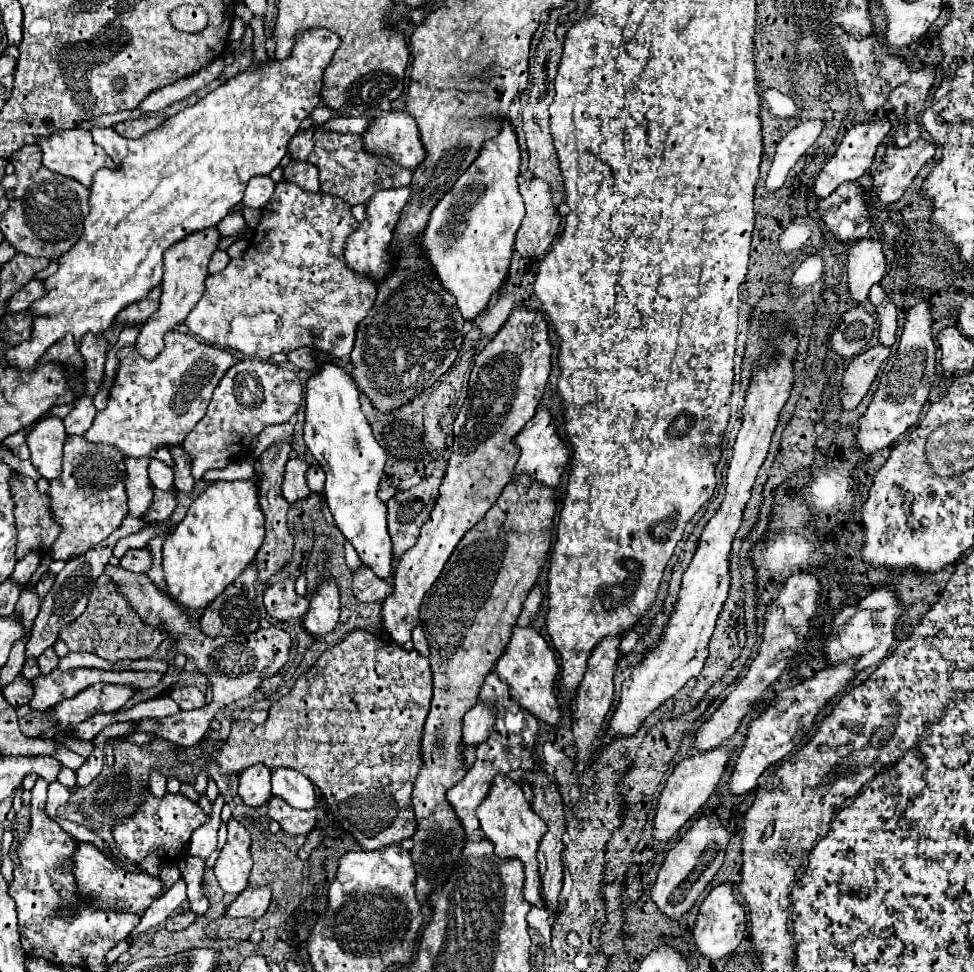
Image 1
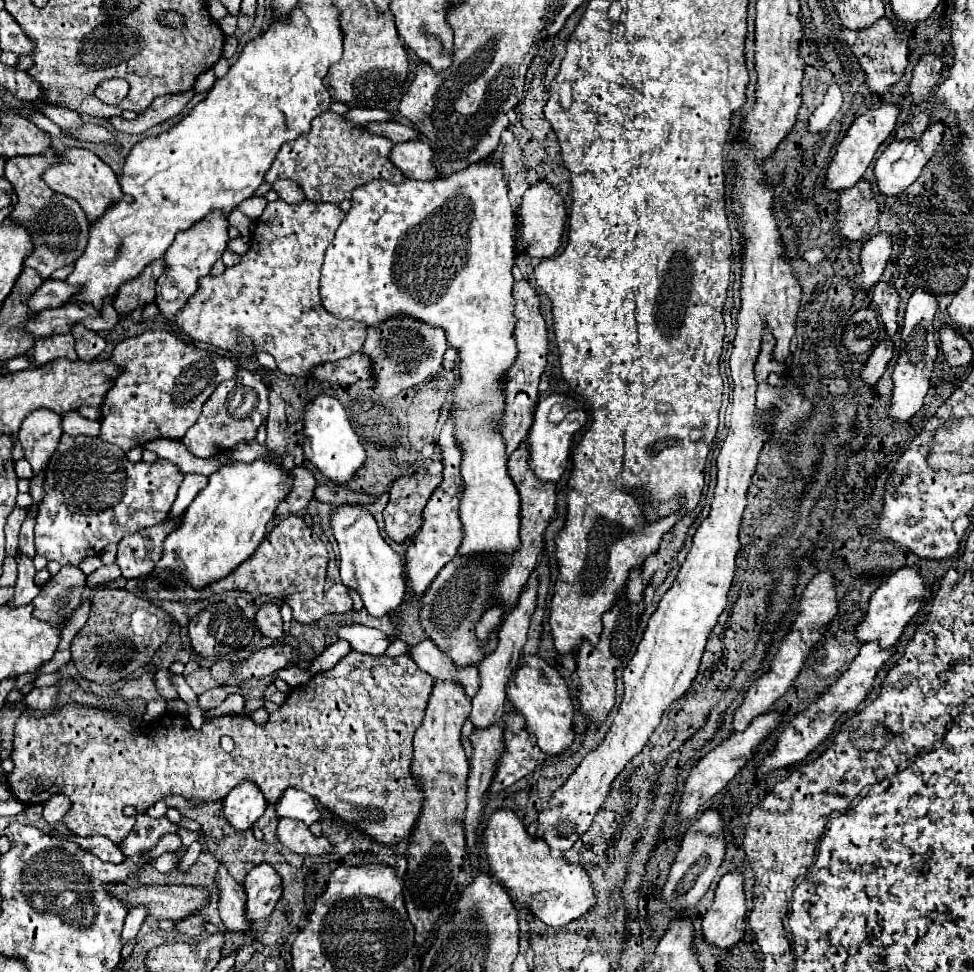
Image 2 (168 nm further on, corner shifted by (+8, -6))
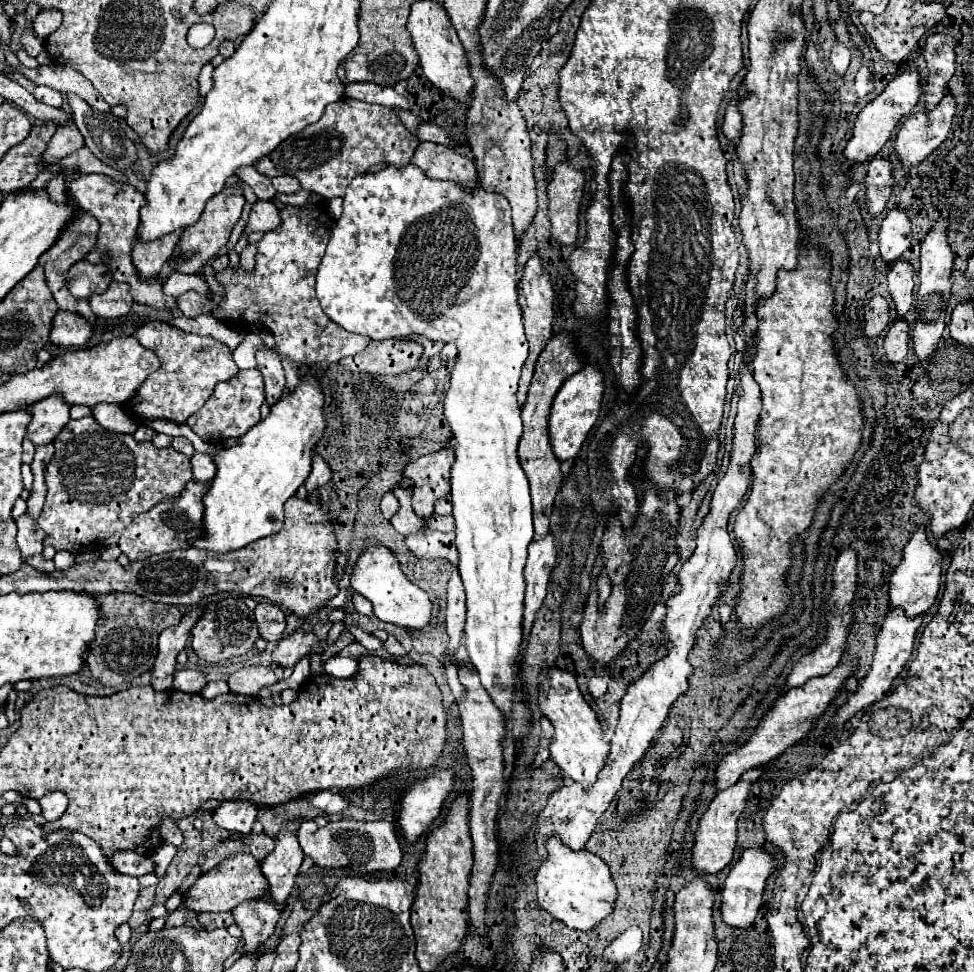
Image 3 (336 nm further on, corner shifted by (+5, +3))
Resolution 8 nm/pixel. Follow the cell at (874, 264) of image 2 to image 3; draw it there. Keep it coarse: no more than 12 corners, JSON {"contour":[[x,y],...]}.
{"contour":[[891,209],[879,227],[883,263],[893,263],[911,243],[911,223]]}

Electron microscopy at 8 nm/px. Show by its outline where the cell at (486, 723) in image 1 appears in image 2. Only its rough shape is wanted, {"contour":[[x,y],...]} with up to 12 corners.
{"contour":[[532,572],[498,632],[498,648],[478,664],[476,728],[500,722],[506,686],[536,608]]}

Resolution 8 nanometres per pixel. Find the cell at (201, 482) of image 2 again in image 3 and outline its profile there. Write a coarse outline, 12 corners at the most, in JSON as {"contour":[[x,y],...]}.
{"contour":[[203,453],[191,457],[193,481],[211,481],[217,467]]}

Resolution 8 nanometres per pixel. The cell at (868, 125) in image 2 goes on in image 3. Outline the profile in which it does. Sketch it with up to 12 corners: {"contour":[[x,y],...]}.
{"contour":[[905,71],[857,115],[843,149],[849,163],[875,157],[919,101]]}

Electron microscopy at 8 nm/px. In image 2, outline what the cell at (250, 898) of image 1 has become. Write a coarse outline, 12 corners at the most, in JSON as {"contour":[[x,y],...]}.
{"contour":[[270,864],[244,880],[246,916],[264,920],[282,898],[282,878]]}

